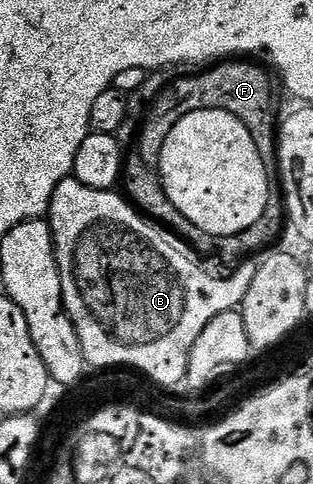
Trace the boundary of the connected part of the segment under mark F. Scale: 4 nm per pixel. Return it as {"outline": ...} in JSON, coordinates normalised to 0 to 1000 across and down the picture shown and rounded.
{"outline":[[[725,122],[709,130],[677,132],[652,151],[626,159],[585,159],[559,167],[495,211],[457,250],[457,269],[444,275],[438,316],[473,335],[492,335],[527,304],[527,287],[540,287],[540,271],[591,246],[591,238],[617,238],[617,229],[719,229],[770,254],[783,254],[783,271],[808,279],[808,295],[821,295],[821,312],[856,353],[891,347],[891,302],[885,298],[885,242],[879,250],[879,184],[866,178],[866,159],[802,122]]]}

